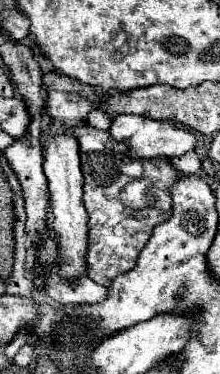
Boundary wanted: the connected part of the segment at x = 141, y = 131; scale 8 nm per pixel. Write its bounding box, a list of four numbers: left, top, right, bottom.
[110,115,196,159]

